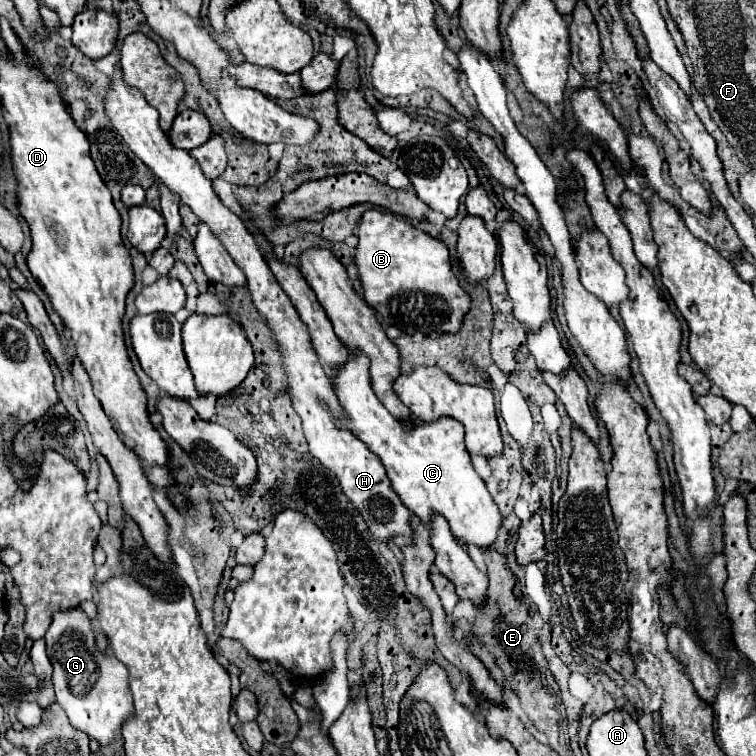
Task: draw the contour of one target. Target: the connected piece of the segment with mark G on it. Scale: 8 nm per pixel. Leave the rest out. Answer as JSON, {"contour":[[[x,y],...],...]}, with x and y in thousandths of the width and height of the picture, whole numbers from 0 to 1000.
{"contour":[[[106,804],[71,815],[58,847],[61,865],[71,881],[69,902],[74,913],[74,929],[87,939],[93,958],[130,979],[132,987],[143,987],[156,979],[164,955],[177,944],[167,881],[124,857],[119,817]]]}

